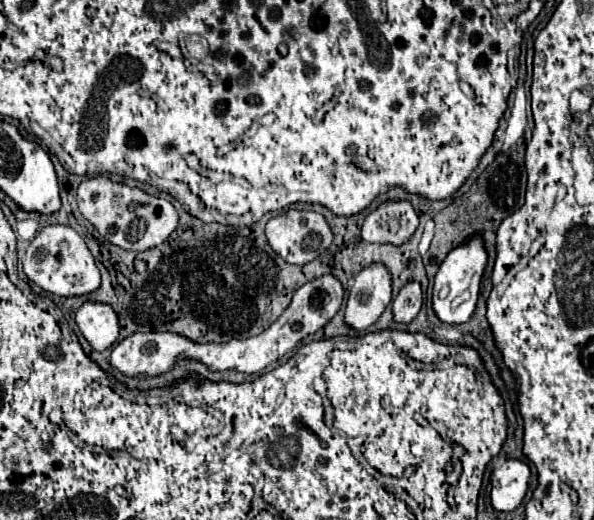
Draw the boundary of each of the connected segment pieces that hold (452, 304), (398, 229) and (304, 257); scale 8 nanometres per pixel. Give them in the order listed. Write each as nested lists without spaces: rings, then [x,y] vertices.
[[[471,234],[447,254],[447,258],[439,266],[439,272],[435,276],[435,286],[433,286],[433,308],[441,322],[463,324],[471,318],[477,304],[481,276],[485,272],[485,266],[487,266],[487,252],[485,252],[481,234]]]
[[[387,200],[371,210],[361,226],[365,242],[403,244],[415,232],[419,216],[409,200]]]
[[[289,208],[285,214],[269,218],[269,222],[265,224],[265,236],[269,240],[269,246],[289,264],[307,264],[315,260],[321,252],[325,252],[333,242],[333,232],[323,214],[295,208]]]

